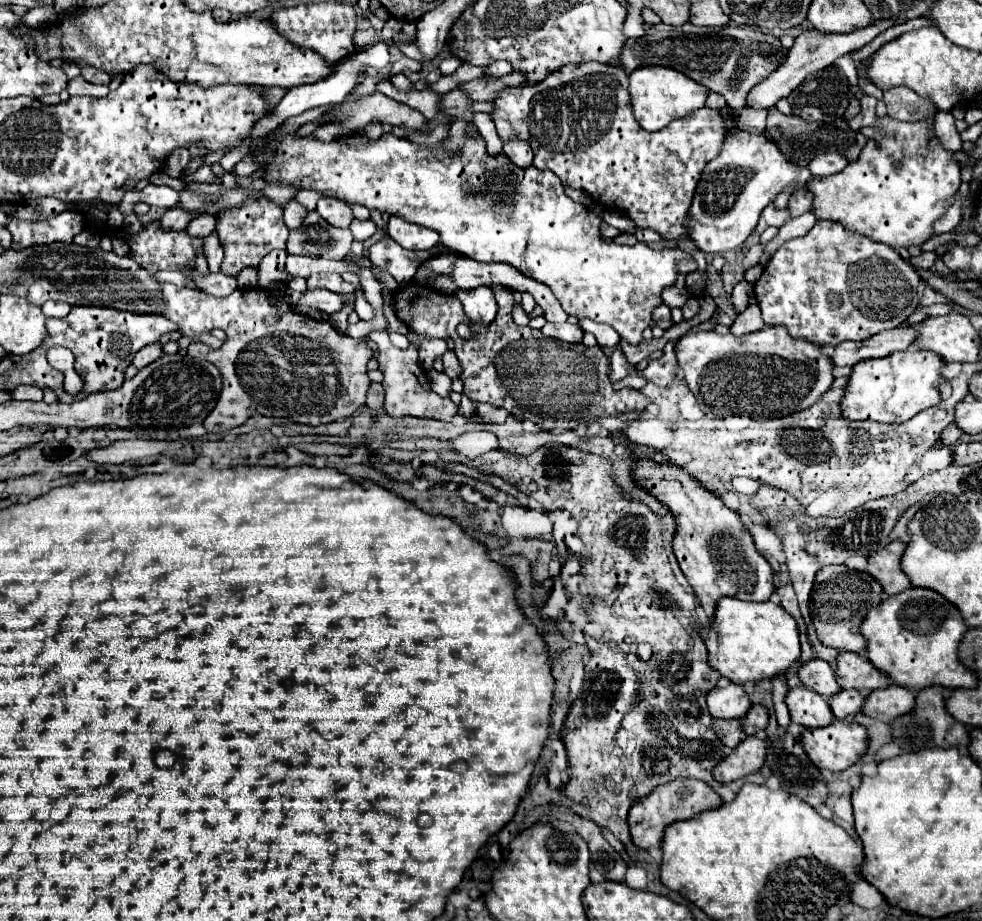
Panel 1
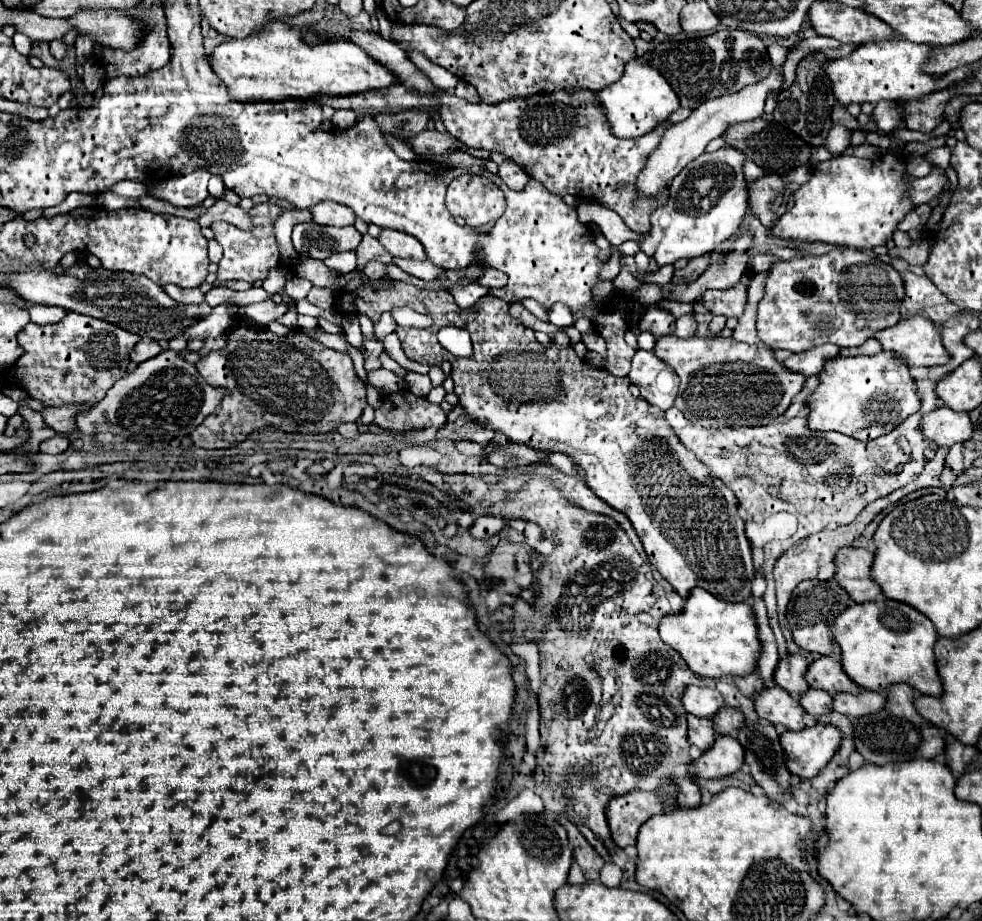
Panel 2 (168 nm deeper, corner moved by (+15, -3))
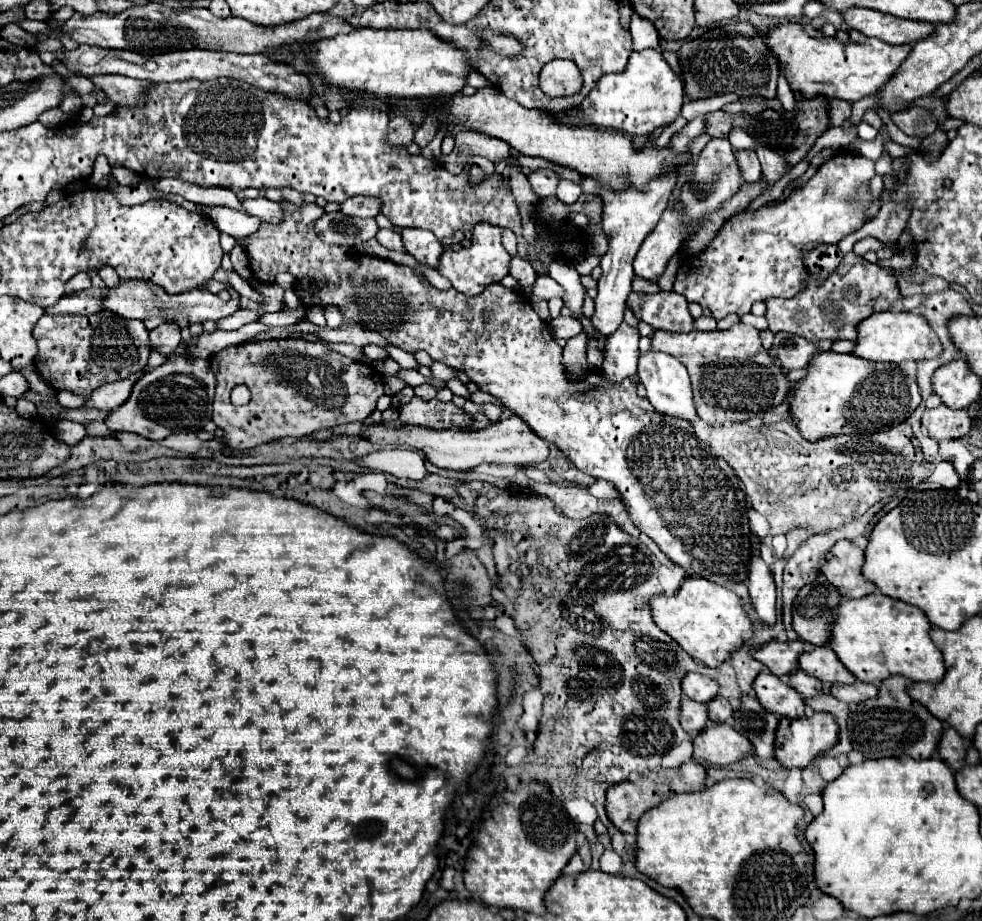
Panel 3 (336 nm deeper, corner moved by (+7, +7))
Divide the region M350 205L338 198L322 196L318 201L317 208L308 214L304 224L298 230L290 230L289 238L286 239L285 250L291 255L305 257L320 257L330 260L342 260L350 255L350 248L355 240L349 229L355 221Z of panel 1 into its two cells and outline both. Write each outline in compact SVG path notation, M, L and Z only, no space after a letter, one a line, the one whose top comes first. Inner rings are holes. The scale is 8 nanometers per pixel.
M322 196L315 210L333 227L349 228L350 224L355 221L350 205L338 198Z
M314 210L300 229L290 230L285 250L291 255L342 260L349 257L354 240L351 229L329 225Z

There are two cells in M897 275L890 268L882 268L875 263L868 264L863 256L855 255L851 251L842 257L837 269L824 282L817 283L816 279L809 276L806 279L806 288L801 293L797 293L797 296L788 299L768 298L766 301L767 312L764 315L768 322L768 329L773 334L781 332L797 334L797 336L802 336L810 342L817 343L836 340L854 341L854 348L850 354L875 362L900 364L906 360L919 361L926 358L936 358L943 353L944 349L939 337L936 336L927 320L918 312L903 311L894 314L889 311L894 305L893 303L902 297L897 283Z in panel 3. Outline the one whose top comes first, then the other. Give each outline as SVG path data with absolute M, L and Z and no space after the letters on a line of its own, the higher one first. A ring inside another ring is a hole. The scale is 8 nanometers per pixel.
M849 252L845 257L842 257L837 269L829 278L822 283L817 283L816 279L809 276L806 279L806 288L797 296L791 298L773 297L766 301L767 312L764 315L768 322L768 329L773 334L786 332L789 334L797 334L810 342L821 343L822 341L836 341L857 339L857 325L865 318L869 318L877 312L889 311L894 302L901 299L902 295L897 283L897 273L890 268L881 267L875 263L868 264L863 256L855 255L854 252Z
M883 311L872 314L857 325L857 339L854 339L854 342L854 348L850 354L865 358L865 360L894 364L900 364L906 360L933 359L944 350L939 337L936 336L927 320L918 312L914 313L913 311L903 311L897 314Z

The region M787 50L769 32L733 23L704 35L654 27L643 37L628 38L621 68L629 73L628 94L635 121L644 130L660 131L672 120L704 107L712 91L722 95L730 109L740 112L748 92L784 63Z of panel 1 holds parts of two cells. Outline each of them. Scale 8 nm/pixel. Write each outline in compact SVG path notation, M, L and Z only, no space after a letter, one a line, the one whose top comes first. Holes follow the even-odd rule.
M729 23L722 28L710 29L704 35L682 33L679 28L654 27L645 31L643 37L628 38L621 54L621 68L630 74L639 67L671 67L696 84L703 85L708 92L719 93L730 109L740 112L746 106L748 92L784 63L787 50L781 46L778 37L751 26Z
M645 66L634 69L629 74L628 94L635 121L644 130L660 131L674 119L689 115L704 107L708 89L685 77L671 67Z

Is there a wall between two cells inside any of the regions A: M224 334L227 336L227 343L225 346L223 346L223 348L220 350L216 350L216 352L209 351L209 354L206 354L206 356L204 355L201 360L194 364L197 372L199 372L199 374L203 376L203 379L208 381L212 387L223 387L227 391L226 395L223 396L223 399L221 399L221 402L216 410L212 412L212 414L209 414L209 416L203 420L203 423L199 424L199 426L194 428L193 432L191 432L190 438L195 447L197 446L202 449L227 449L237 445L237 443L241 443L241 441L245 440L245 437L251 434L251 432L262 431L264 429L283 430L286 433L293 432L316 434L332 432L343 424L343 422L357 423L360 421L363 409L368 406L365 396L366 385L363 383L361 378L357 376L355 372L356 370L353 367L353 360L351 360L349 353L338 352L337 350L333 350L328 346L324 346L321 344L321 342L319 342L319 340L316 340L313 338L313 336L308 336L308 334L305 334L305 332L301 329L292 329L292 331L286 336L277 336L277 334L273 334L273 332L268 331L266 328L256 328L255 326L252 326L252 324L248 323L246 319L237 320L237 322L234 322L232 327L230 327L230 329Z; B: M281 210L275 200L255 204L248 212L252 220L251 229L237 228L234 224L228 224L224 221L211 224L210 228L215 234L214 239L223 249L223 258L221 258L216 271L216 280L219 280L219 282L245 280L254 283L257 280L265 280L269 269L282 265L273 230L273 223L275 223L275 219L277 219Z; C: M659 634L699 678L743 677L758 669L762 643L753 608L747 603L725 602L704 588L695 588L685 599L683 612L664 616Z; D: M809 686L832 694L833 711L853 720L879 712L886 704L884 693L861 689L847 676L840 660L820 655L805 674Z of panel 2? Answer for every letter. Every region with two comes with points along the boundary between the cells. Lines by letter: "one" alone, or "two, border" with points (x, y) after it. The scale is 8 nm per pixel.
A: one
B: one
C: one
D: two, border (862, 689), (856, 694), (838, 692), (832, 695)

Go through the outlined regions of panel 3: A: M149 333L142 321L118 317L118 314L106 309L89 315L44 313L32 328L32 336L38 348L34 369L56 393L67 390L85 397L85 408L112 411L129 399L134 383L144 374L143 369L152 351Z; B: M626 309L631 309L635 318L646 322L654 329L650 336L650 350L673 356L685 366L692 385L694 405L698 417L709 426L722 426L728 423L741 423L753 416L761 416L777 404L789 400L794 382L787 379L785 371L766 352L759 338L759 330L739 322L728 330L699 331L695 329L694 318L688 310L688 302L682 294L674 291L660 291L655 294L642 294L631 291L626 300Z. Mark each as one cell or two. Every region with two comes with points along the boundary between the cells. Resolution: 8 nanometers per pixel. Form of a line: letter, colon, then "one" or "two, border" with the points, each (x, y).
A: two, border (143, 371), (136, 371), (120, 380), (104, 383), (98, 386), (87, 399)
B: two, border (694, 329), (688, 332), (668, 331), (665, 329), (654, 330)

